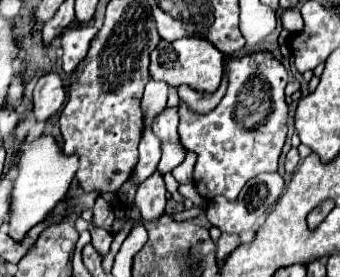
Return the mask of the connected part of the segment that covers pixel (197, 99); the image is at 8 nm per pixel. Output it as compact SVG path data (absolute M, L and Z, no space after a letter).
M224 75L220 87L218 87L214 93L194 91L192 87L182 85L182 87L178 87L178 95L180 95L182 101L186 101L186 103L190 105L190 109L194 109L194 111L198 111L198 113L210 113L210 111L220 103L220 99L224 97L226 87L228 87L228 77Z

